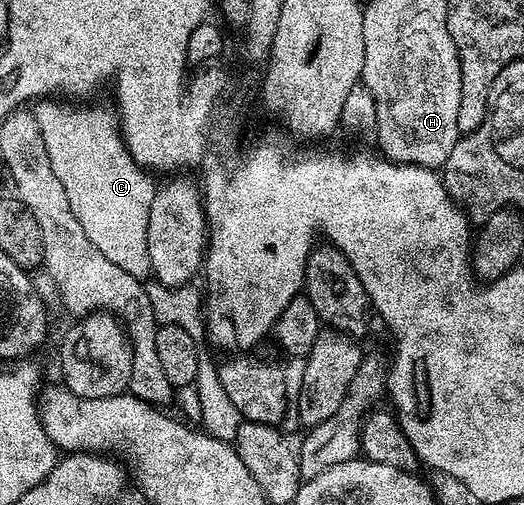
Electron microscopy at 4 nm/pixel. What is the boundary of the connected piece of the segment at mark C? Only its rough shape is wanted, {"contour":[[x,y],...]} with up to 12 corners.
{"contour":[[34,106],[86,238],[151,270],[157,181],[110,108]]}

